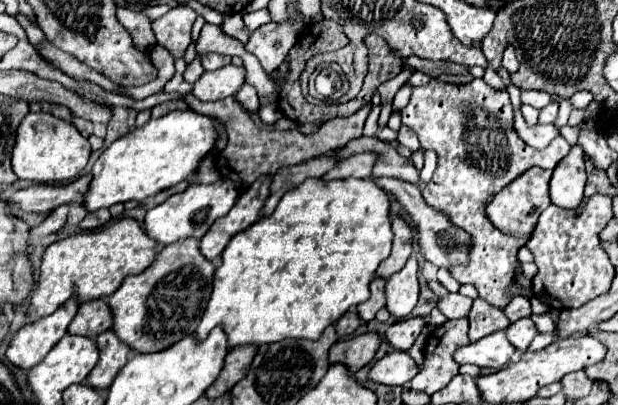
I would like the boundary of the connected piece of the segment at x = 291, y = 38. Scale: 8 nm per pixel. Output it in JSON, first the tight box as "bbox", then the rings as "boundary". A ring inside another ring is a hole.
{"bbox":[245,21,301,75],"boundary":[[[271,21],[251,33],[245,49],[259,59],[261,67],[269,75],[285,61],[289,49],[297,43],[300,36],[299,31],[301,31],[299,23],[297,25],[277,25]]]}

